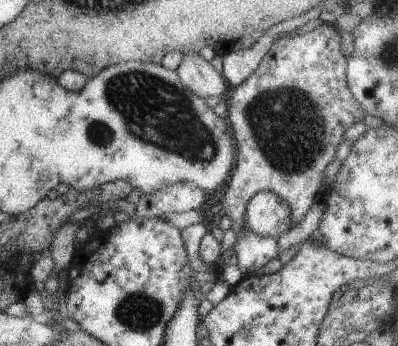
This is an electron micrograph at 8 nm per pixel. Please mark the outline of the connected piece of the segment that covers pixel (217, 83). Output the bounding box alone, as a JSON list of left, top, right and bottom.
[176,53,228,99]

